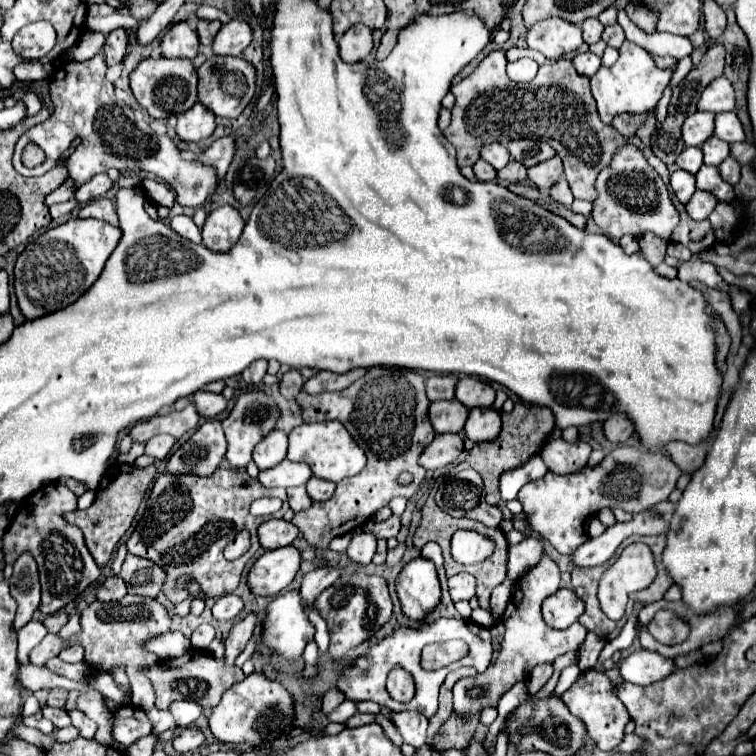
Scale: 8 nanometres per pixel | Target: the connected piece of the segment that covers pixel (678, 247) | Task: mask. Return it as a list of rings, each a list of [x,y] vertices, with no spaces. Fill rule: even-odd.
[[[670,242],[666,251],[667,255],[676,258],[679,261],[688,261],[691,258],[691,251],[681,244]]]

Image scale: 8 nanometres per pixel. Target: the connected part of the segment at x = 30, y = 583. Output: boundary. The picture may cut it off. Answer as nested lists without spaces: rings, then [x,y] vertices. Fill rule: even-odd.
[[[24,553],[14,563],[14,573],[10,577],[10,595],[18,603],[18,613],[14,619],[14,629],[20,631],[34,615],[40,605],[40,583],[36,561],[30,553]]]

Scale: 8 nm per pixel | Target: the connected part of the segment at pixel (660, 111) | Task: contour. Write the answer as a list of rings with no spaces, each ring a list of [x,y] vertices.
[[[666,89],[664,91],[664,95],[662,95],[662,99],[658,101],[658,105],[656,105],[656,125],[660,125],[660,123],[664,123],[664,119],[668,117],[668,103],[670,103],[670,89]]]

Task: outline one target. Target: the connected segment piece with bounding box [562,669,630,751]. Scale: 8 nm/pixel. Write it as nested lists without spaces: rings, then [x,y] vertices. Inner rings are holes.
[[[588,669],[588,671],[580,673],[578,681],[562,695],[562,701],[570,709],[570,713],[586,725],[590,739],[596,743],[598,749],[612,751],[614,747],[618,747],[622,743],[624,727],[630,721],[630,715],[628,715],[624,703],[616,697],[612,681],[604,673],[598,673],[596,669]]]

